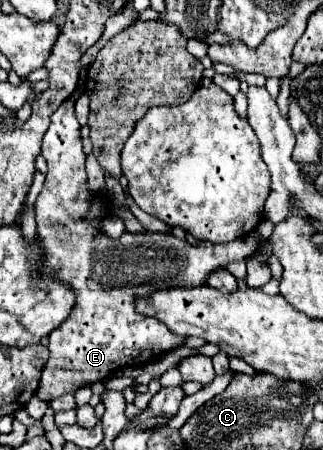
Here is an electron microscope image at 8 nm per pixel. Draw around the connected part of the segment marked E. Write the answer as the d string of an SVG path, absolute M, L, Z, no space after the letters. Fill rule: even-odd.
M66 99L54 113L50 127L44 135L42 143L42 157L48 161L48 173L44 187L34 203L36 211L36 223L38 223L38 239L44 245L44 273L52 279L64 279L68 285L72 285L78 303L74 305L70 317L66 323L62 323L58 329L54 329L50 337L50 359L46 363L46 369L42 371L42 381L38 387L38 397L46 403L50 403L56 397L62 397L64 393L76 393L84 385L92 385L96 381L104 381L110 373L122 369L122 367L142 367L148 363L148 359L162 355L170 349L176 349L186 343L186 337L174 335L162 321L156 317L146 317L136 311L134 303L140 297L146 297L148 293L154 293L158 289L170 289L170 287L200 287L208 283L210 273L218 269L226 269L234 261L246 261L258 251L258 237L246 235L240 239L234 239L226 245L214 245L208 241L190 245L186 239L176 239L170 233L128 233L124 231L118 239L108 237L102 231L102 219L108 217L108 205L104 199L96 197L86 181L86 153L82 149L80 141L80 123L74 115L74 101Z

